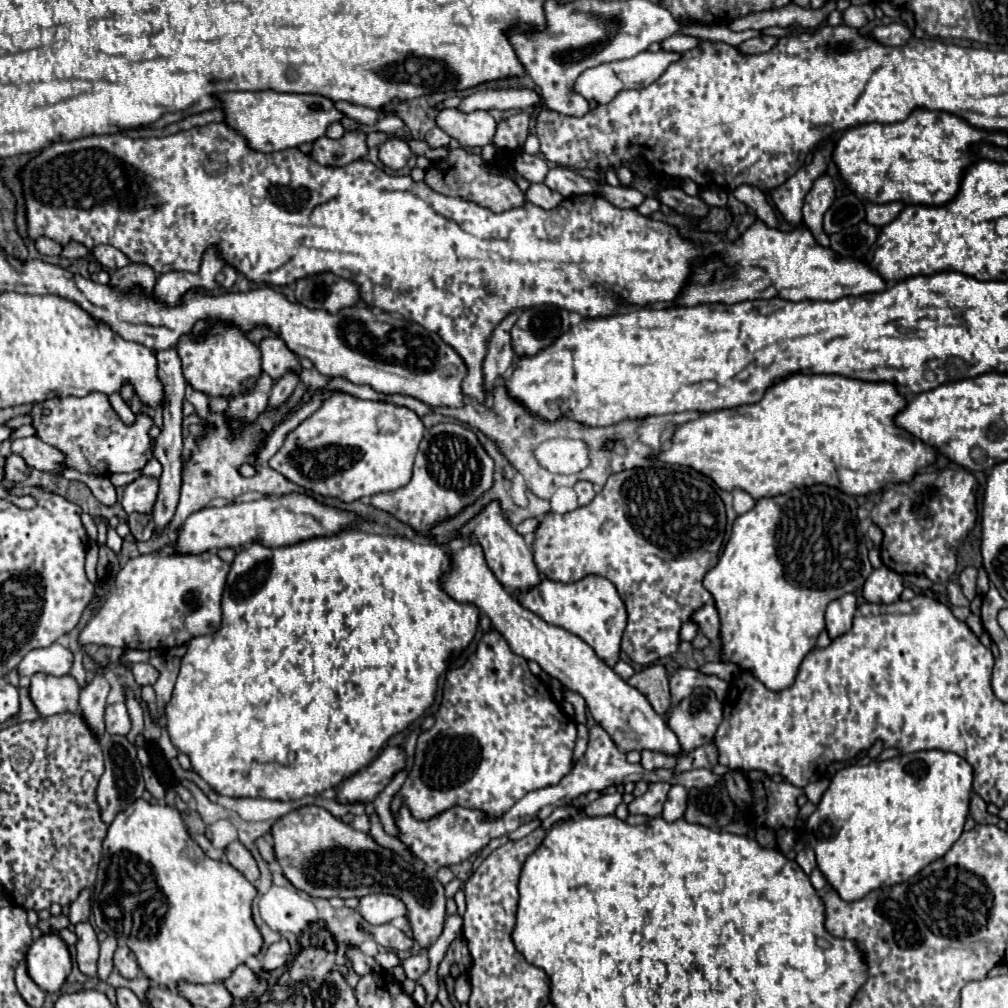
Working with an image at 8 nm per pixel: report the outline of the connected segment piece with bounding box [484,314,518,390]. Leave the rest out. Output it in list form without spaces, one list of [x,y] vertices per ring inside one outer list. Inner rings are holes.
[[[510,314],[506,316],[494,330],[490,342],[488,342],[488,354],[484,358],[484,388],[488,390],[496,378],[506,374],[510,364],[514,362],[514,348],[510,340],[510,330],[516,324],[518,316]]]

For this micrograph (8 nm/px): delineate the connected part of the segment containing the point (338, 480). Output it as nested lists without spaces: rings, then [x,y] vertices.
[[[336,392],[330,398],[322,400],[322,406],[312,416],[308,416],[302,424],[298,424],[292,432],[286,434],[282,448],[270,458],[270,466],[284,478],[302,486],[304,490],[352,502],[364,496],[374,496],[378,492],[390,492],[408,484],[408,480],[412,478],[412,464],[422,436],[424,424],[416,416],[416,412],[394,404],[362,400],[344,392]]]

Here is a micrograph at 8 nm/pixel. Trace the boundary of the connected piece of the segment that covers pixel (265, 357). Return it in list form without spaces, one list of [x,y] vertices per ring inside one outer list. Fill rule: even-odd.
[[[268,336],[260,340],[258,344],[262,354],[262,370],[270,374],[274,380],[278,380],[284,372],[296,370],[300,372],[300,362],[294,352],[288,350],[288,346],[278,336]]]

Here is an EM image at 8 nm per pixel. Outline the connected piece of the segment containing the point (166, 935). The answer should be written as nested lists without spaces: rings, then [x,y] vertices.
[[[140,798],[134,804],[130,804],[124,812],[120,812],[114,818],[114,822],[110,824],[110,828],[108,828],[108,834],[104,838],[104,848],[102,848],[102,860],[100,860],[100,868],[98,868],[98,878],[96,878],[96,886],[94,886],[94,892],[92,892],[92,916],[96,920],[96,926],[102,932],[106,932],[108,936],[116,936],[120,944],[128,946],[136,954],[136,962],[138,962],[140,970],[150,980],[154,980],[160,986],[168,986],[170,990],[174,990],[178,980],[202,982],[202,984],[220,982],[220,980],[228,978],[230,972],[238,964],[244,964],[244,960],[248,956],[254,956],[254,954],[260,952],[260,948],[262,948],[262,936],[260,936],[260,932],[258,932],[258,928],[256,928],[256,924],[252,920],[252,912],[250,912],[254,896],[256,896],[256,888],[236,868],[232,868],[228,862],[212,860],[212,858],[208,858],[202,852],[202,848],[190,838],[190,834],[186,830],[186,824],[184,824],[180,812],[174,806],[168,806],[168,804],[150,804],[144,798]]]

